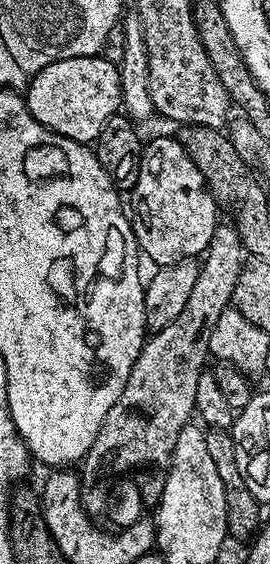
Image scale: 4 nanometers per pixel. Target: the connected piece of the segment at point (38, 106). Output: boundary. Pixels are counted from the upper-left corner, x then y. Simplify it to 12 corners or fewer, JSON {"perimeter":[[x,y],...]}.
{"perimeter":[[104,56],[36,72],[24,103],[47,131],[93,143],[120,108]]}

